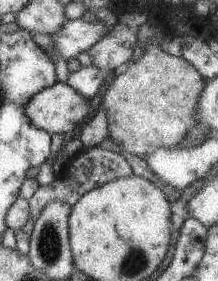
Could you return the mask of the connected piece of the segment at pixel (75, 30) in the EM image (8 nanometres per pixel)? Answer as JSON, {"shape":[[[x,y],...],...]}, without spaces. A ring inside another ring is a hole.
{"shape":[[[76,18],[66,20],[50,37],[54,42],[54,50],[66,61],[70,57],[75,58],[82,51],[87,52],[111,27],[97,19],[95,22],[88,22]]]}

